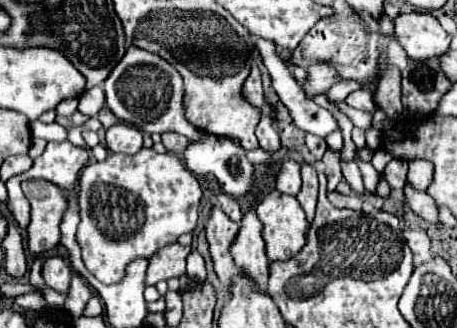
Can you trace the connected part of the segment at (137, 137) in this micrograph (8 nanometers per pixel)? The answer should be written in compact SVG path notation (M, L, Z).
M118 122L106 130L106 146L112 152L136 154L142 148L142 130L126 122Z

